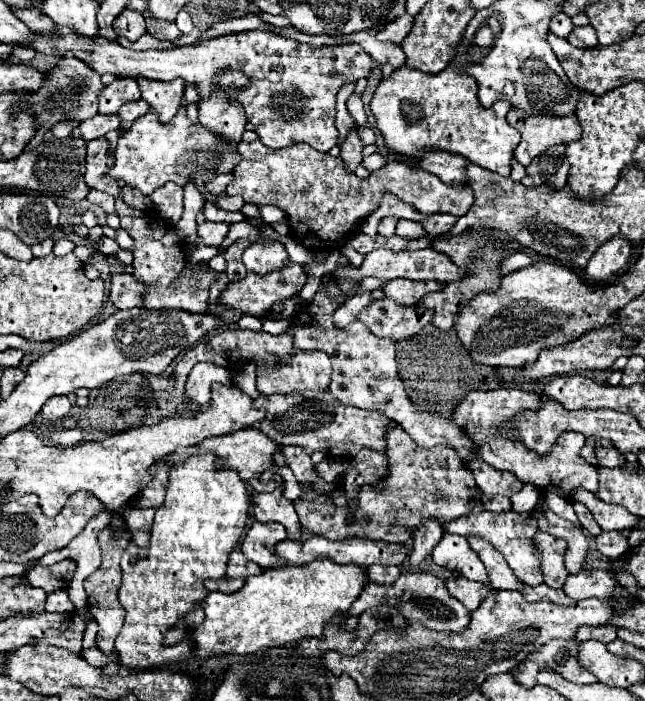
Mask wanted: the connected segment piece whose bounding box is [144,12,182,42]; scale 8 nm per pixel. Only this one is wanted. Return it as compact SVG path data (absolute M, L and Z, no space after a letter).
M148 12L144 14L144 18L148 18L148 30L146 30L146 34L154 36L156 40L170 40L170 42L172 42L172 40L176 40L178 36L182 36L174 22L172 22L172 24L170 24L170 22L158 22L158 20L150 18Z

